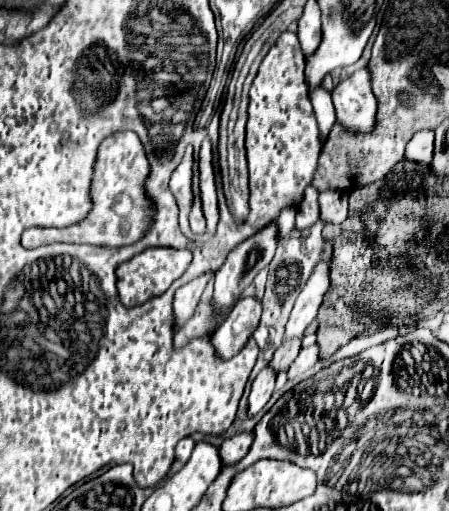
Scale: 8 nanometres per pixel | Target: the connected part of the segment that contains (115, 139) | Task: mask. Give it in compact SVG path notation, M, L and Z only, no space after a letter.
M120 131L110 135L98 149L98 163L94 169L94 187L92 187L94 211L82 223L62 229L30 227L22 234L21 245L26 249L54 242L120 247L140 241L152 227L156 215L154 201L146 193L148 177L150 177L150 163L138 135L134 135L134 131Z

